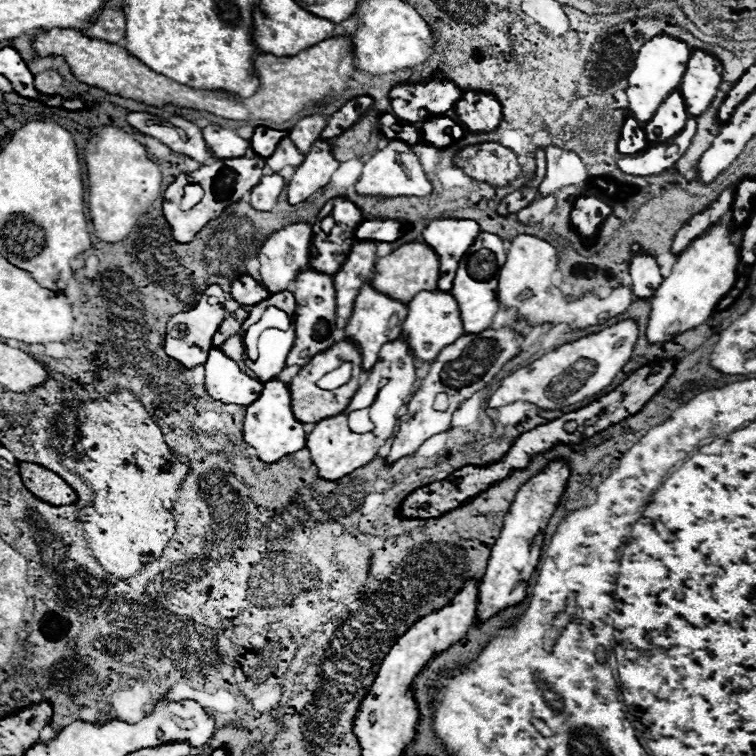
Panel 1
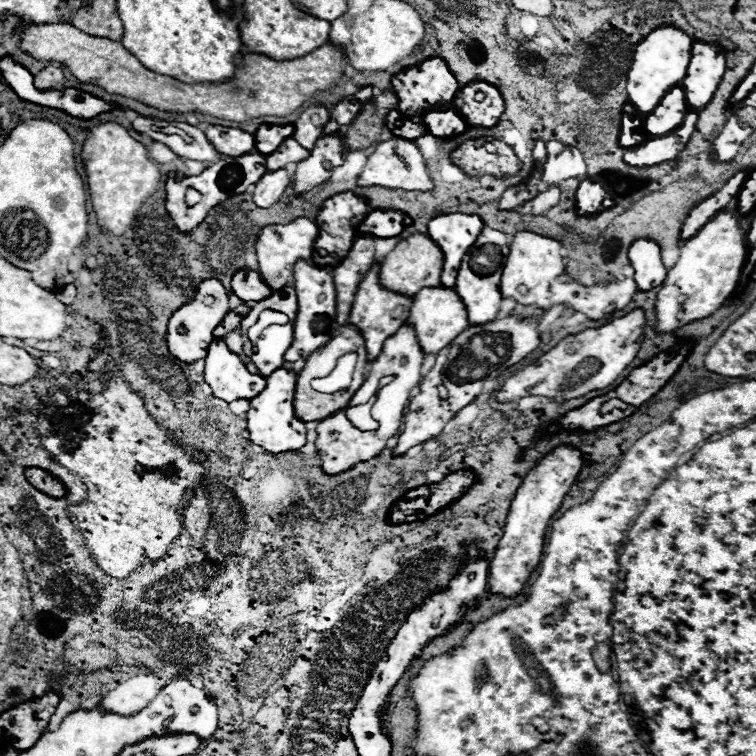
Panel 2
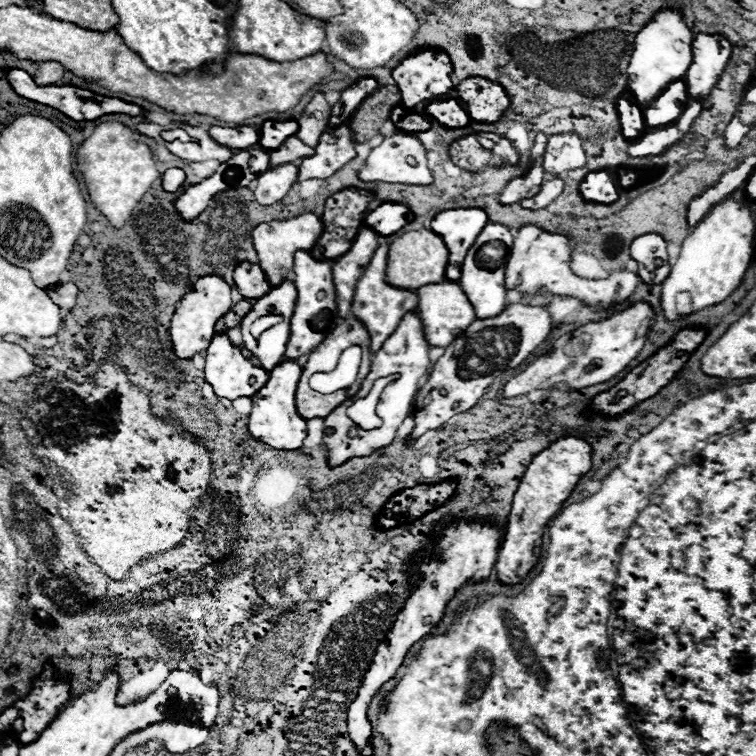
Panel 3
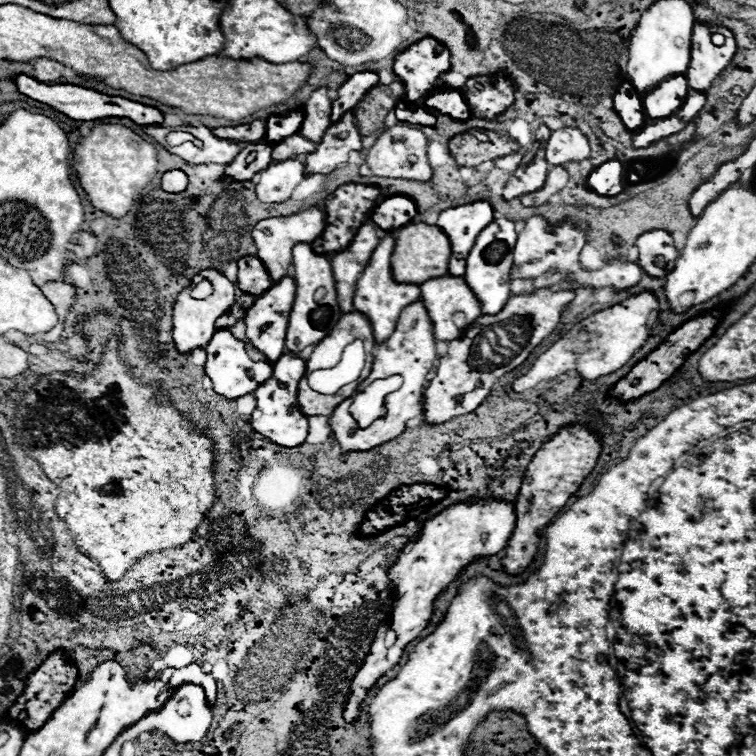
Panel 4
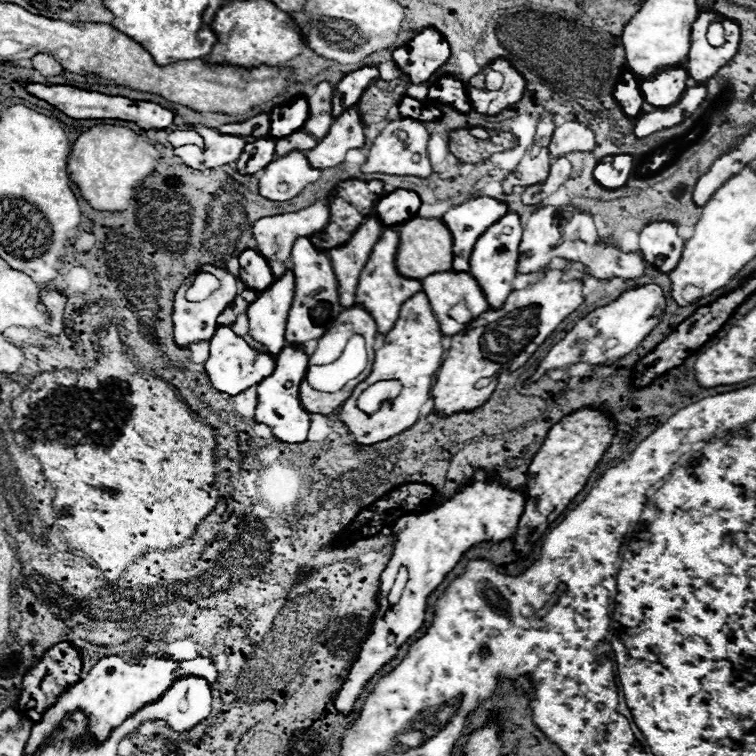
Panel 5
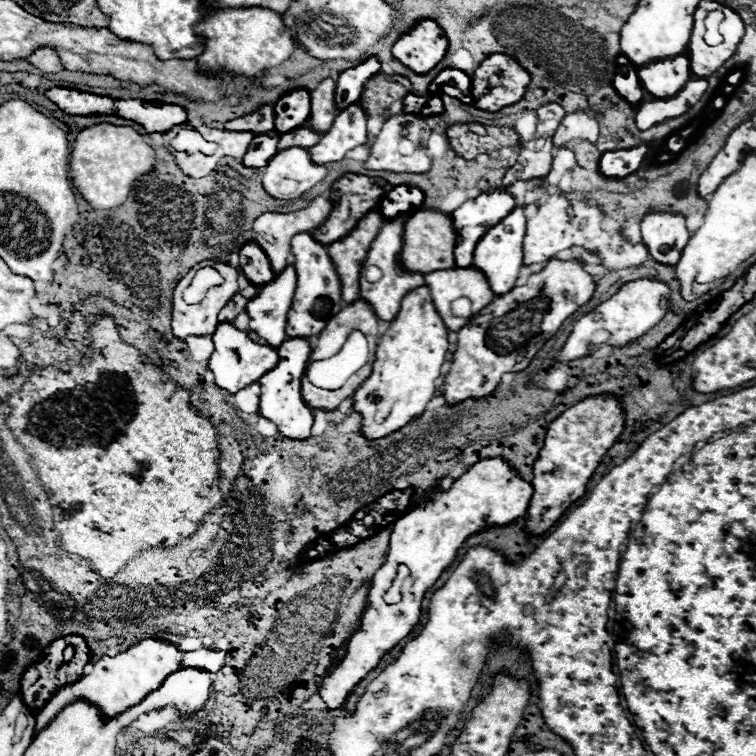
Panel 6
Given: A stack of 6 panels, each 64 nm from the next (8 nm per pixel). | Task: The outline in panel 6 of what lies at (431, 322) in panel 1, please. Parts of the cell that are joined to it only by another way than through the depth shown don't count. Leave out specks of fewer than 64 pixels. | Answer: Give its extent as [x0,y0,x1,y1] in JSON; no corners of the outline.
[424,268,494,332]

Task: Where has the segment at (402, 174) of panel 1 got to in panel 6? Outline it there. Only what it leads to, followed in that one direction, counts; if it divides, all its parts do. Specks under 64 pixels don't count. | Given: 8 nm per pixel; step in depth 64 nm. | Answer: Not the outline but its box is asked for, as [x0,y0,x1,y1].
[364,114,432,174]

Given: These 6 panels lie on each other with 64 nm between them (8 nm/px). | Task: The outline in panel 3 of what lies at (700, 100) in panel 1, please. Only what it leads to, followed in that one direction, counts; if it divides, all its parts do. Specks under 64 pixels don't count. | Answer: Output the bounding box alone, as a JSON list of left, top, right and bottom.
[684,36,730,100]

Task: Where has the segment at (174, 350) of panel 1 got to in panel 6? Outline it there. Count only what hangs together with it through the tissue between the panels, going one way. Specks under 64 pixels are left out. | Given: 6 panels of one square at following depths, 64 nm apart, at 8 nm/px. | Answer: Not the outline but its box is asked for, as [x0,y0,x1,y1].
[172,260,238,338]

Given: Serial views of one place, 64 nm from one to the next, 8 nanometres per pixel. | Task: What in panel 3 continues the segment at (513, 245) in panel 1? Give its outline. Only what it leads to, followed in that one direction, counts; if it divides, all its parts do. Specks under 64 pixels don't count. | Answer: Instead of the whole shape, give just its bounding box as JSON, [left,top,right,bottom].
[504,226,638,308]

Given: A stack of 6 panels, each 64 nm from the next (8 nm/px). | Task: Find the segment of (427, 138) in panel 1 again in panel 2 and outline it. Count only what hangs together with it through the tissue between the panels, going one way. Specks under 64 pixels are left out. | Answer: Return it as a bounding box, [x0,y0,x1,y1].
[422,110,466,138]

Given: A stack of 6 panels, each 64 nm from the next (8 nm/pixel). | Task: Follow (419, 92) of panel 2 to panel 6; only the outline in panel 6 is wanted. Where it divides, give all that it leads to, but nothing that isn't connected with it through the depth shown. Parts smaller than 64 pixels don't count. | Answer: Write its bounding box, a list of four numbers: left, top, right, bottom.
[392,20,448,76]

